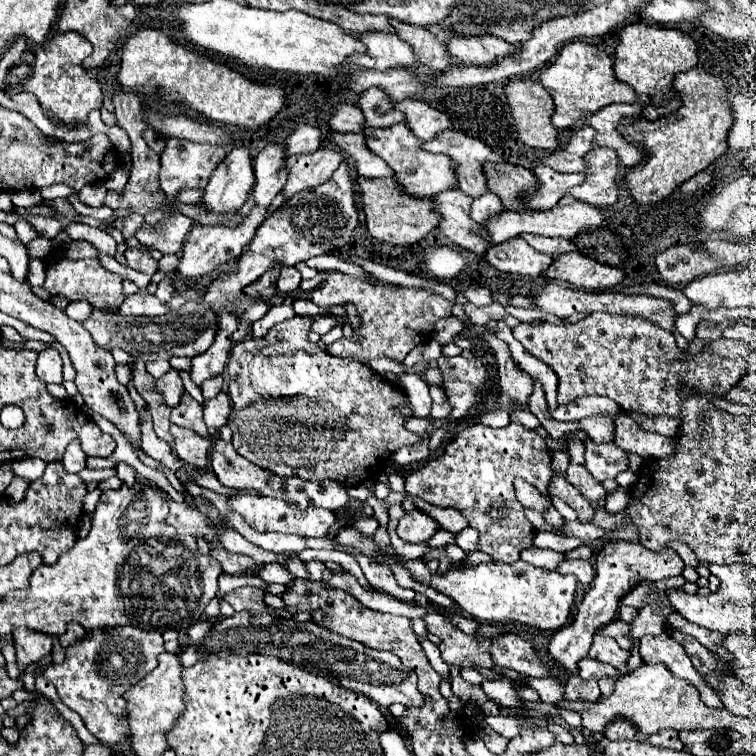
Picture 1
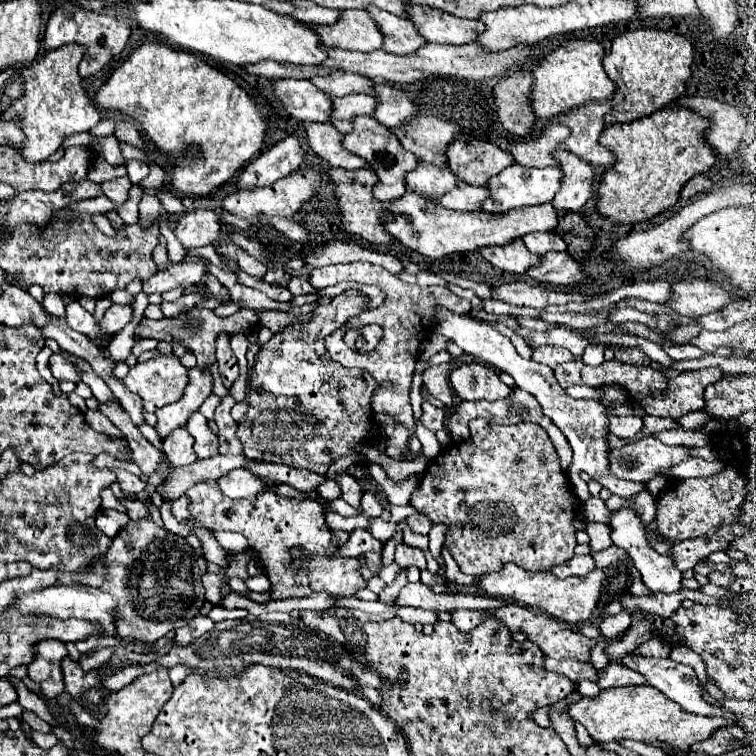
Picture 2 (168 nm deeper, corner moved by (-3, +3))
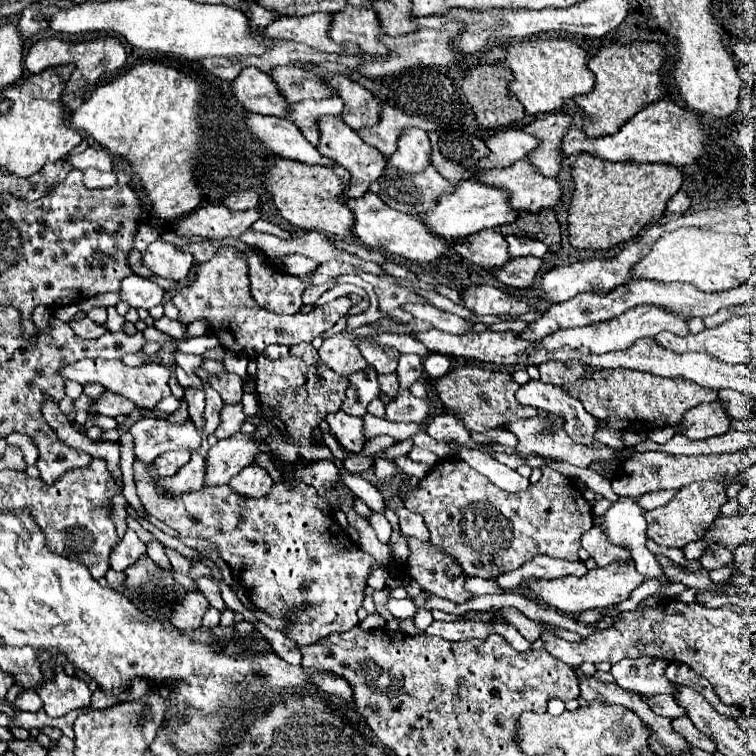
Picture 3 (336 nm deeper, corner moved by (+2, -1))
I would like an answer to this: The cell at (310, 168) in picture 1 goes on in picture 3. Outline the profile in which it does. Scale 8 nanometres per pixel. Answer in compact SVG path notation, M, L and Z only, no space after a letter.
M220 203L198 207L186 219L174 225L174 233L180 237L204 237L204 239L224 239L240 237L256 219L260 219L260 209L250 209L246 213L230 213Z

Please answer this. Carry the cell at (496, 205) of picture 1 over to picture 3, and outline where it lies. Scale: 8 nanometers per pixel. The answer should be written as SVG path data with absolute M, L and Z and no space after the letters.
M388 165L382 177L370 183L368 189L392 209L406 215L418 215L422 209L434 205L434 197L438 197L438 193L450 193L454 185L448 183L432 165L422 173L402 173Z

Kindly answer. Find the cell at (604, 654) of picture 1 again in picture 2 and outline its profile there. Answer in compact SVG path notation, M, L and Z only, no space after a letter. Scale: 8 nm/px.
M627 653L625 657L621 657L621 663L627 665L629 669L641 673L647 683L655 689L659 689L661 693L665 693L671 701L677 701L681 705L681 709L685 713L697 713L697 715L719 715L719 717L725 717L725 719L735 719L727 709L723 707L713 707L713 705L707 705L703 701L703 697L699 695L699 681L697 681L697 675L691 667L687 665L681 665L681 663L675 663L671 659L655 659L655 657L645 657L645 655L637 655L637 653Z

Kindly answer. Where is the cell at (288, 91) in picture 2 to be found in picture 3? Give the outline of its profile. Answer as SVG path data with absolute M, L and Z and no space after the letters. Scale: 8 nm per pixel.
M242 69L240 75L230 83L230 91L246 111L286 117L288 103L282 95L278 95L278 87L274 85L274 81L260 69Z

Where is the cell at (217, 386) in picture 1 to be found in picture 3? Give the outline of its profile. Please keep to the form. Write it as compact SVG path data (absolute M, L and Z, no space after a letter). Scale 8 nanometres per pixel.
M224 405L220 419L222 419L222 423L216 429L216 437L218 439L228 439L228 437L240 433L240 429L246 421L246 415L242 411L242 405Z

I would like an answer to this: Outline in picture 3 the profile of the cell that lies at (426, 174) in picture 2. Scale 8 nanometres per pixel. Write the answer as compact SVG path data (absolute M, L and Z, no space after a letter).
M416 127L404 129L398 139L398 147L390 155L388 163L406 173L418 173L430 165L430 141L426 131Z

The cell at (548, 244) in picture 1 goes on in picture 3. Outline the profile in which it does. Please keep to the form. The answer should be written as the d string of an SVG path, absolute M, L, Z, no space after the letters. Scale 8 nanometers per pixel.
M506 235L508 241L508 253L512 257L524 257L524 255L534 255L534 257L544 257L544 253L548 251L548 247L540 241L534 241L530 237L514 237L514 235Z

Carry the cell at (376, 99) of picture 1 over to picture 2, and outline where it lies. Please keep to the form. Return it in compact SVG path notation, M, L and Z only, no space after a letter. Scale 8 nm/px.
M351 93L335 99L335 121L331 121L341 133L353 131L353 119L359 115L371 115L377 109L377 99L365 93Z

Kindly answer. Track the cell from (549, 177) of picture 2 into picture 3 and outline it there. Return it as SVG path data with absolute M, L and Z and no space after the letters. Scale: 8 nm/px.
M468 181L464 185L458 185L454 193L442 193L436 199L436 205L420 215L420 221L432 235L440 237L442 241L456 241L482 229L510 223L514 221L514 217L518 217L518 211L506 205L506 193L498 193L498 189L490 189L488 185L474 185L474 181Z

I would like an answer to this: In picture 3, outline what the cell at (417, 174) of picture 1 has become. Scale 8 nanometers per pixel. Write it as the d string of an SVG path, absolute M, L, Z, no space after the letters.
M326 115L326 117L320 117L320 119L316 121L316 125L318 125L318 131L320 131L320 141L318 141L316 149L318 149L324 157L328 157L328 159L332 159L334 163L342 165L344 169L348 169L348 173L352 175L350 185L346 185L346 189L344 189L344 195L346 195L346 197L362 197L362 193L368 191L368 185L370 185L372 181L376 181L376 179L384 173L384 169L386 169L386 157L384 157L382 153L378 153L378 149L374 149L372 145L366 145L366 143L356 135L354 129L350 129L346 123L342 123L340 117Z

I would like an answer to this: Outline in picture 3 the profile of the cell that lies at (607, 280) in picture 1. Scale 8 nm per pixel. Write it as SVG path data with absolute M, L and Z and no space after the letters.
M528 255L528 257L512 257L502 267L494 267L488 271L504 285L524 289L524 287L530 287L534 283L540 265L542 265L542 259Z

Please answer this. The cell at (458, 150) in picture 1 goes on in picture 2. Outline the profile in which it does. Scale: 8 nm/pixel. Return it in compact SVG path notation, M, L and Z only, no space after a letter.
M419 115L419 121L413 121L413 125L401 125L399 129L391 129L401 145L415 153L421 161L439 165L445 169L449 165L447 149L451 143L455 143L459 129L453 123L447 123L433 115Z

